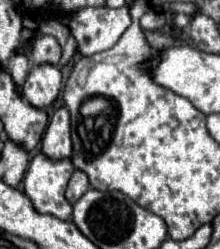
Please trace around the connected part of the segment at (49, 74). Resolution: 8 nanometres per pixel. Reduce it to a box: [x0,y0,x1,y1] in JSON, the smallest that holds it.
[22,63,62,109]

